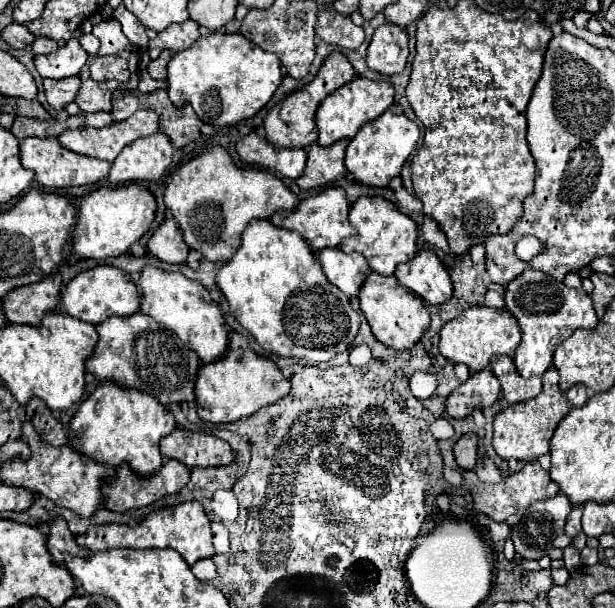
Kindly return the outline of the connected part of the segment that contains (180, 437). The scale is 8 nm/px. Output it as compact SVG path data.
M175 429L171 435L163 437L161 453L169 459L185 463L189 469L229 465L235 459L235 453L227 441L185 429Z

